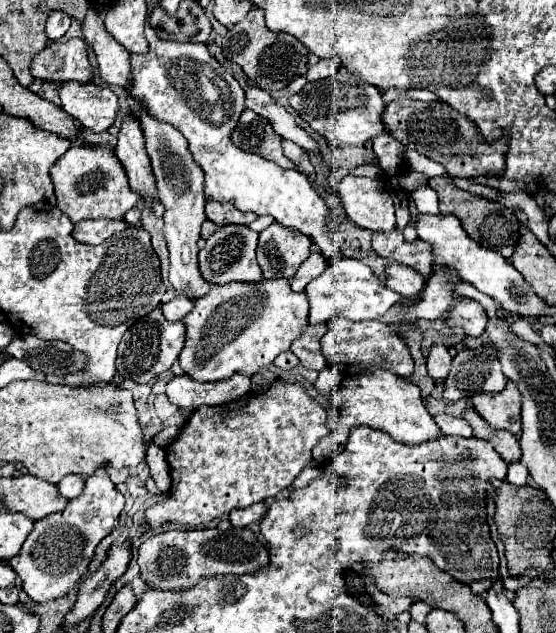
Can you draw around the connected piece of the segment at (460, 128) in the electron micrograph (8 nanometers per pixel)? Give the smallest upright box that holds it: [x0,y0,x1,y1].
[383,98,509,178]

